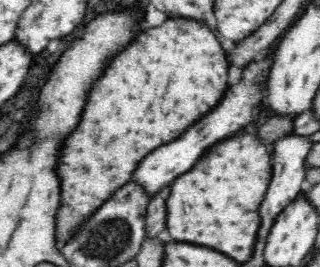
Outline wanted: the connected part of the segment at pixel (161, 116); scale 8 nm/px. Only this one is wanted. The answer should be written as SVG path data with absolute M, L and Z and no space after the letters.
M190 18L168 19L162 27L144 31L108 65L92 87L82 121L60 155L58 175L62 181L62 205L56 215L58 244L63 245L82 221L86 221L117 189L131 181L136 161L142 161L156 147L180 137L190 125L202 119L202 115L208 115L222 101L228 87L230 66L210 27Z

